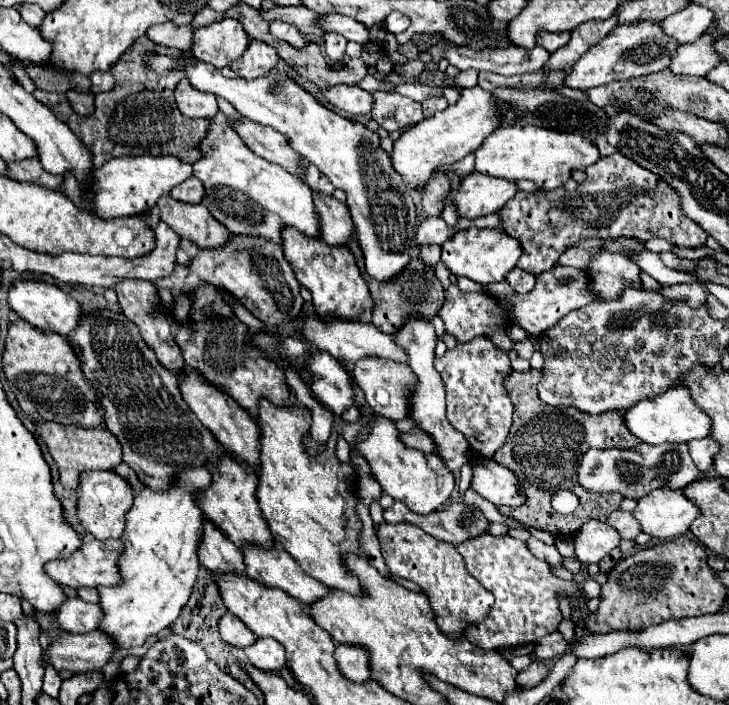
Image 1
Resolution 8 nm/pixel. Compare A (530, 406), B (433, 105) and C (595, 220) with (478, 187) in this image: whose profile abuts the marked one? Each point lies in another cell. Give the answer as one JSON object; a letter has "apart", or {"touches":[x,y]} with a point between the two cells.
{"A":"apart","B":"apart","C":{"touches":[506,201]}}

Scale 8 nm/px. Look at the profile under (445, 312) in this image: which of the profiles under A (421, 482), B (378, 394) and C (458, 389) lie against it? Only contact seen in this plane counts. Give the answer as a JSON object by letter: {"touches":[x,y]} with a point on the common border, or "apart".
{"A":"apart","B":"apart","C":{"touches":[485,336]}}

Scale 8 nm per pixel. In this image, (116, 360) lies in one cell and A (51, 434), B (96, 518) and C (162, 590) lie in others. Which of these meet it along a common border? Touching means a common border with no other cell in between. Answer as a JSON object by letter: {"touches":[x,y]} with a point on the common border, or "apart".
{"A":{"touches":[119,445]},"B":{"touches":[126,480]},"C":{"touches":[201,510]}}

